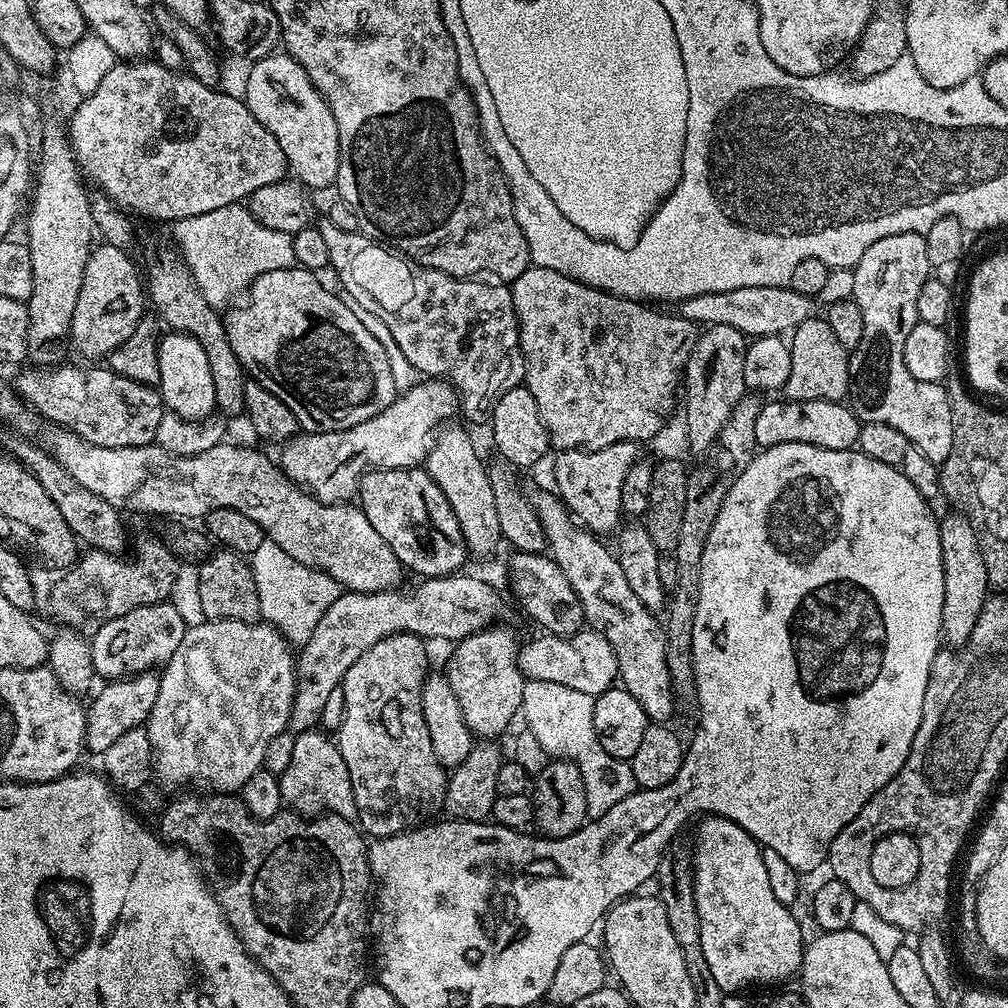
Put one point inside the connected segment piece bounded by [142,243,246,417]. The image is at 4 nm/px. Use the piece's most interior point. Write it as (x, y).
(170, 287)

